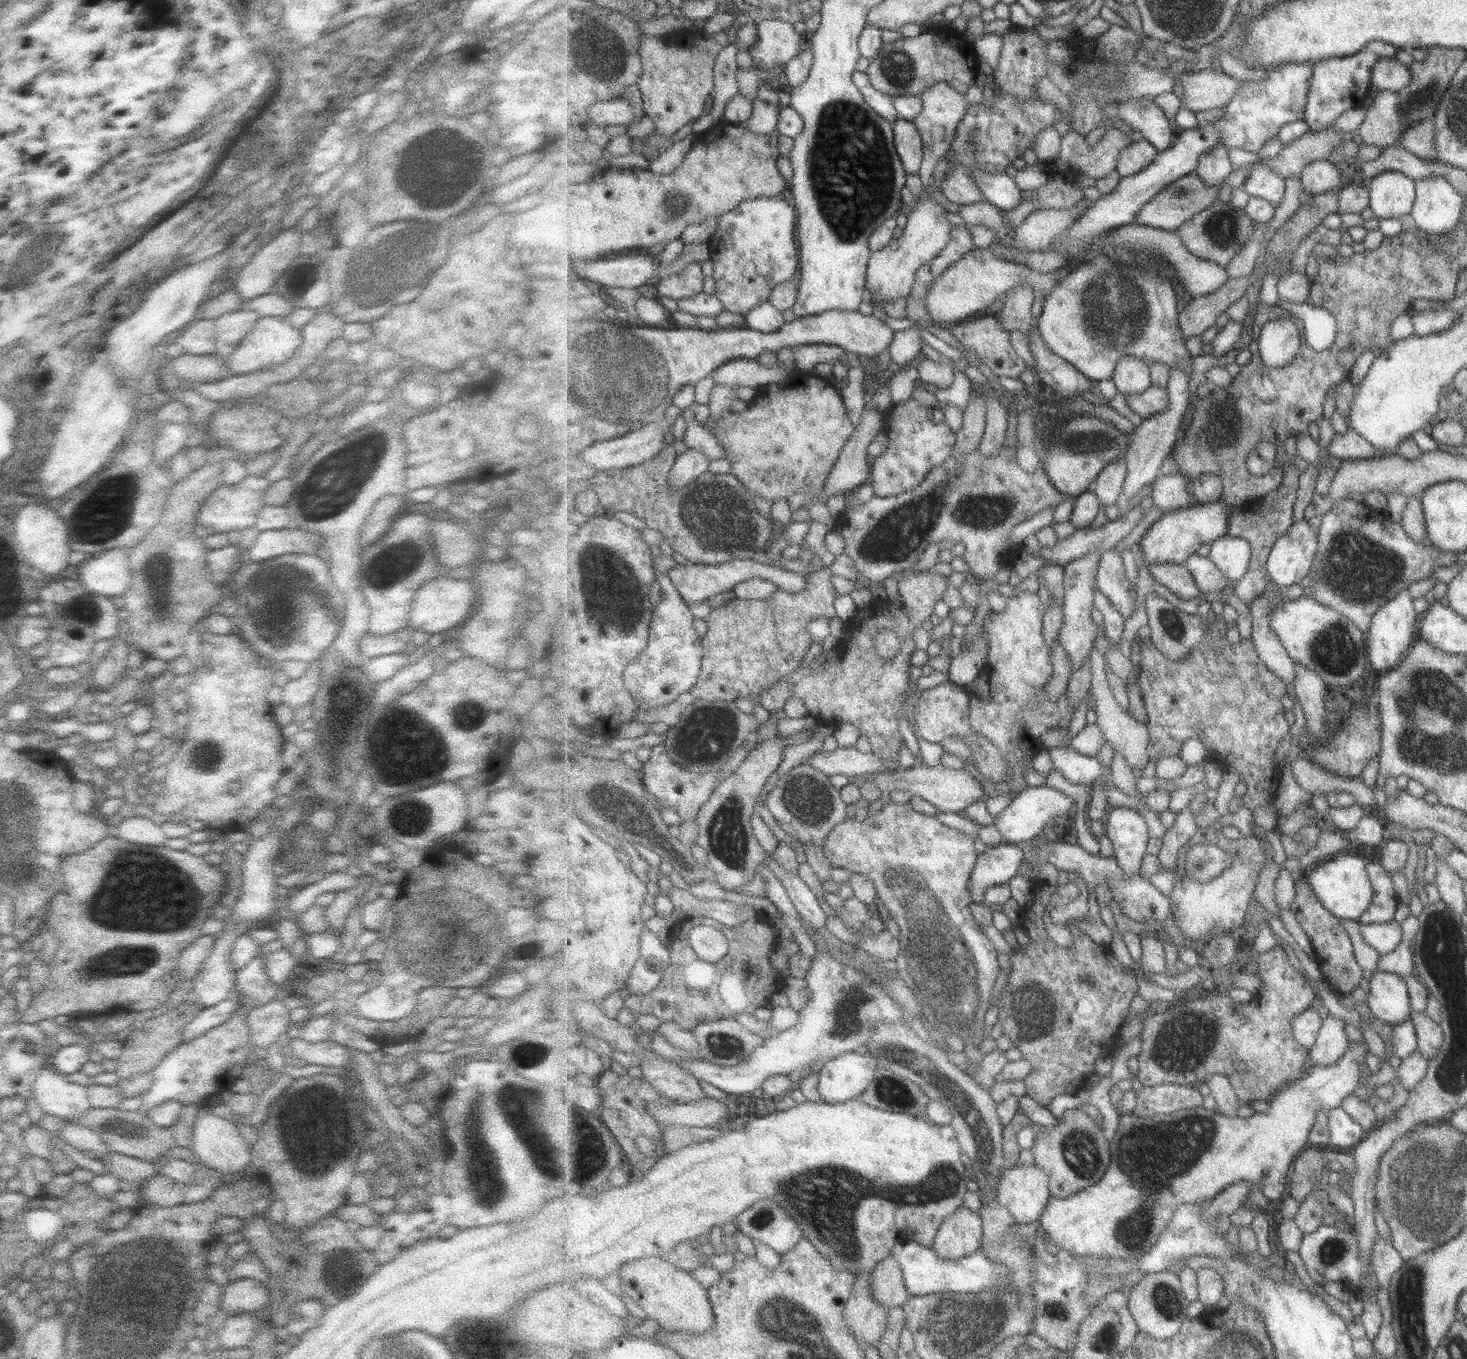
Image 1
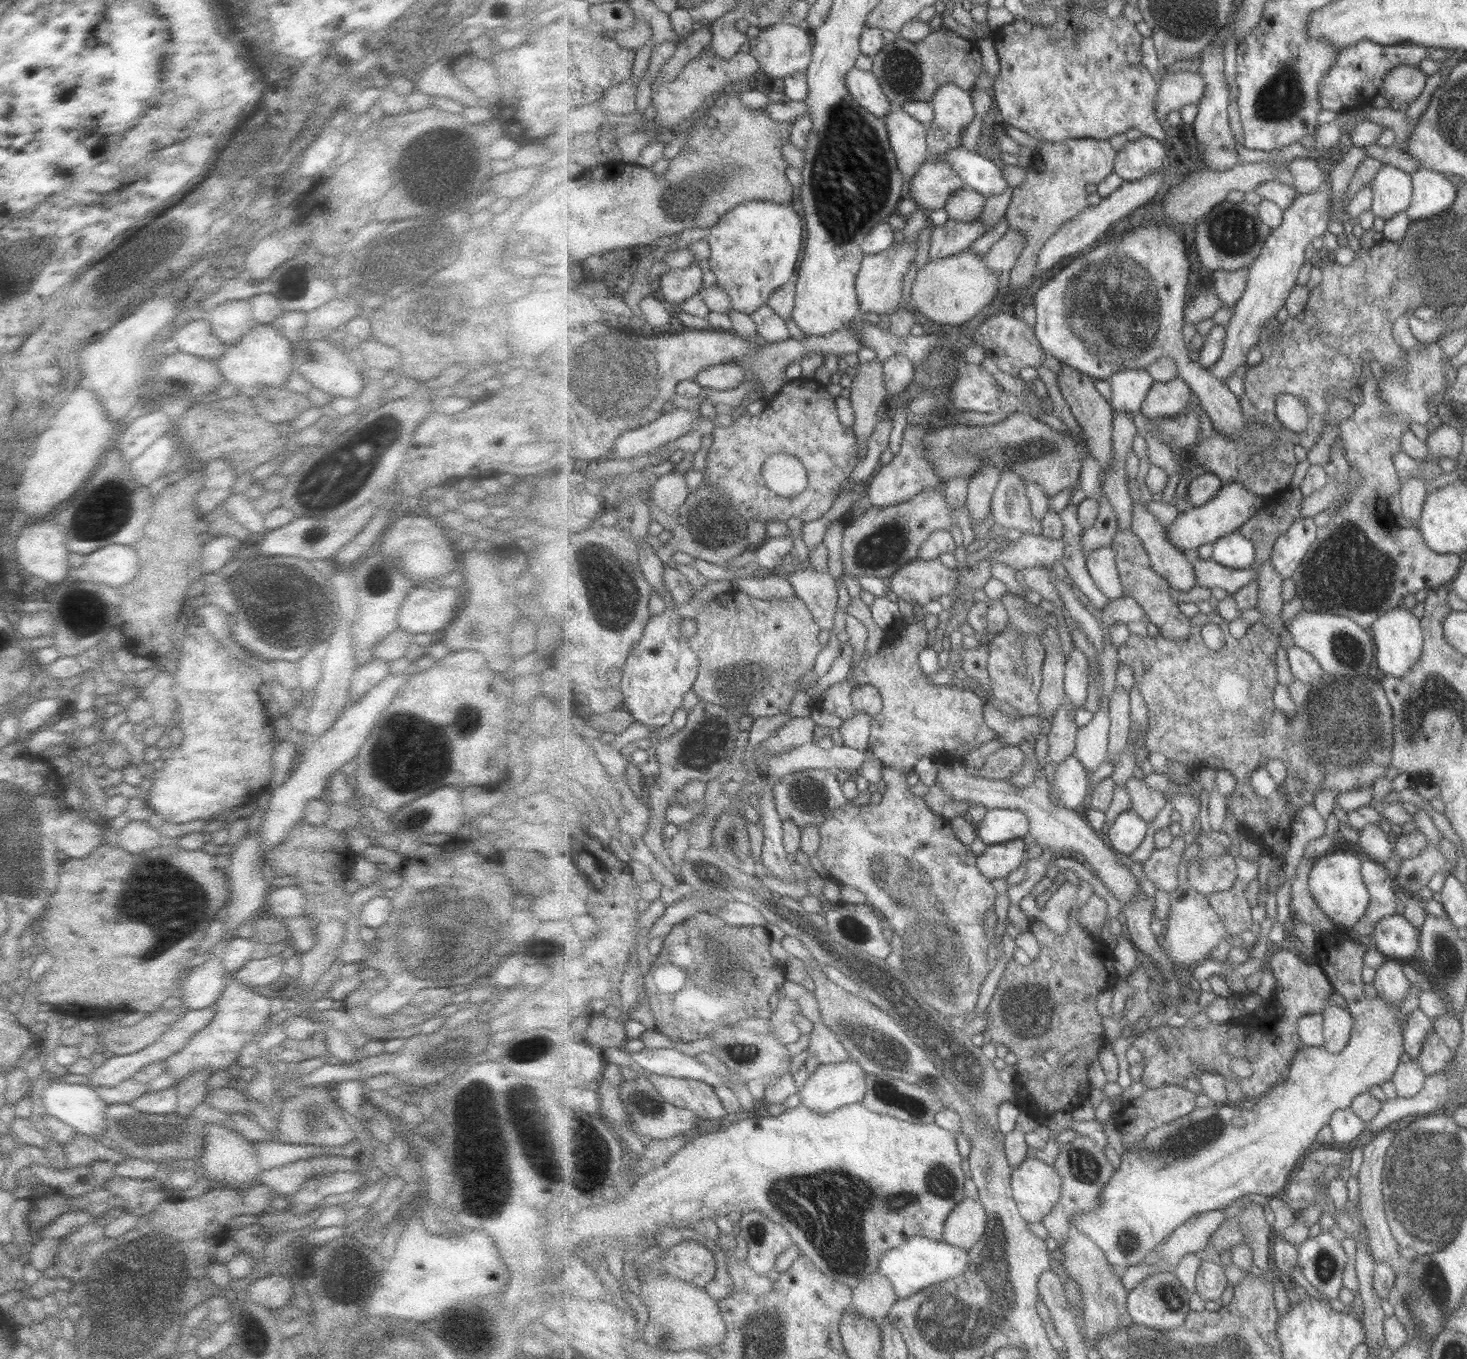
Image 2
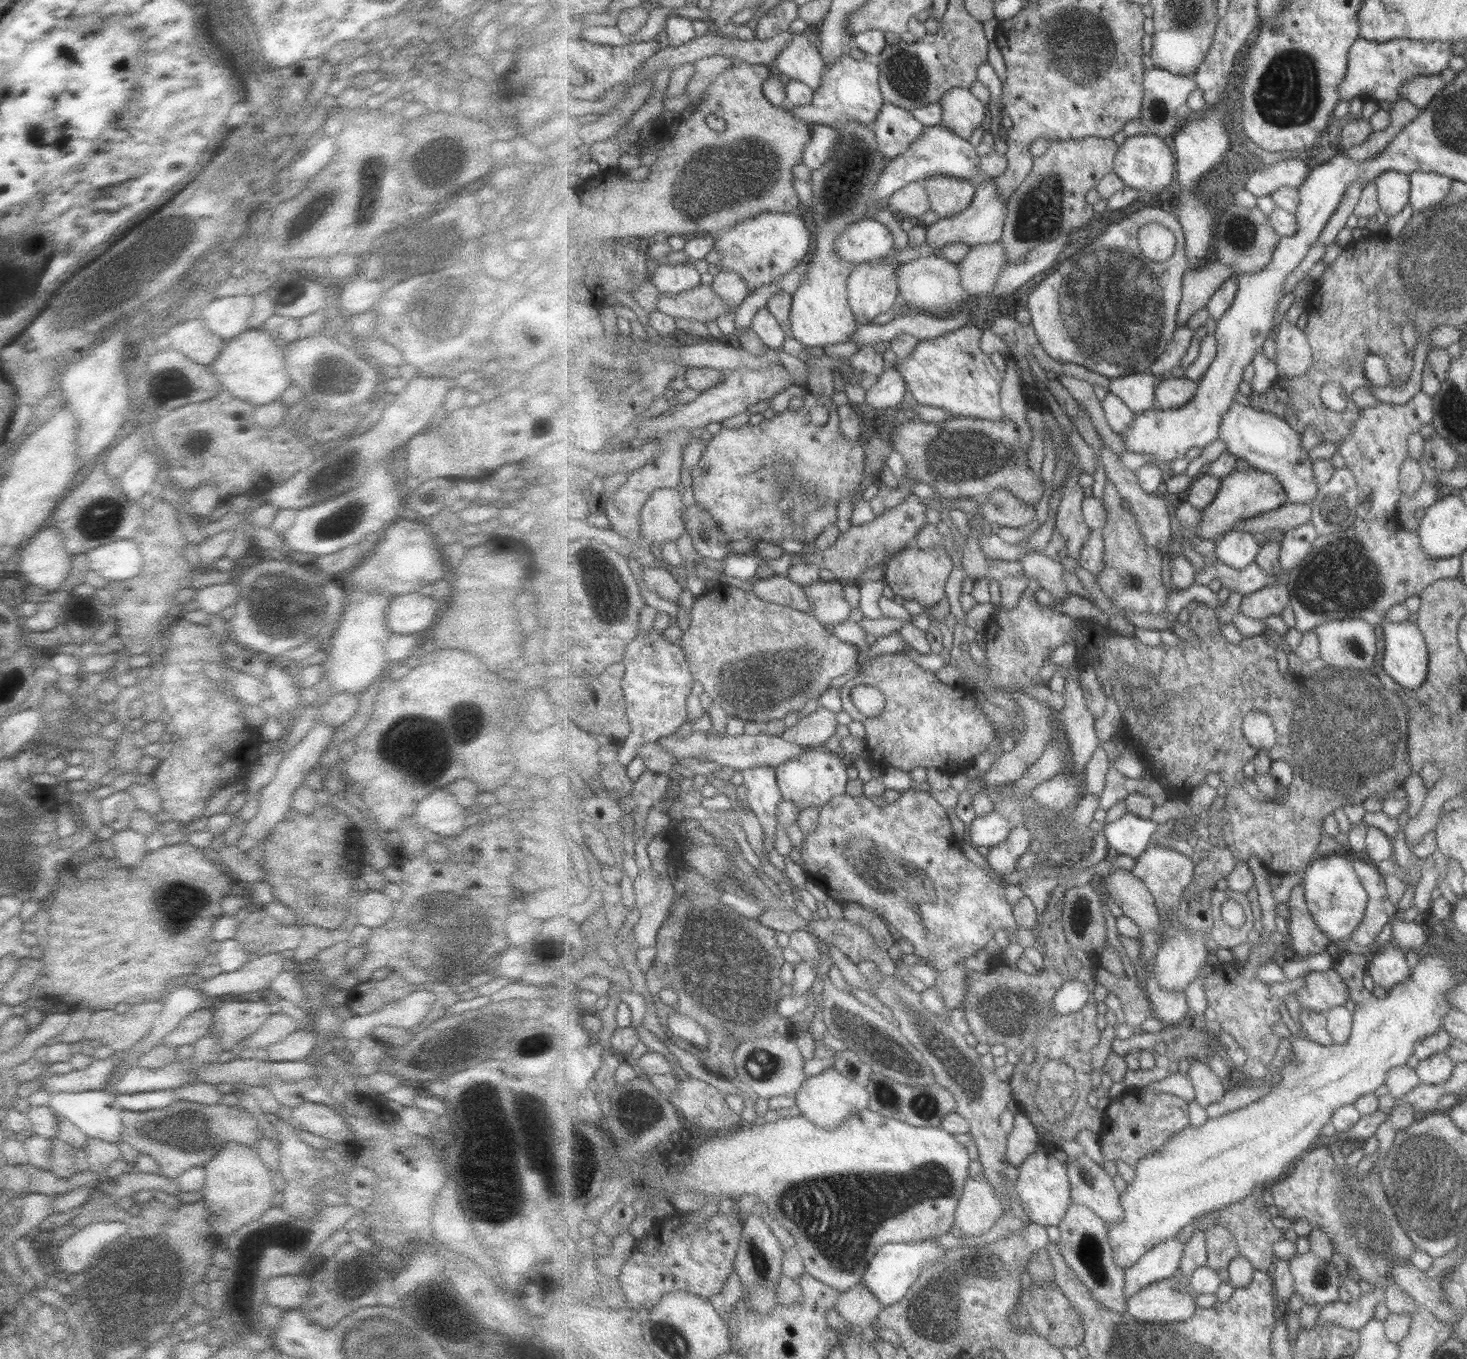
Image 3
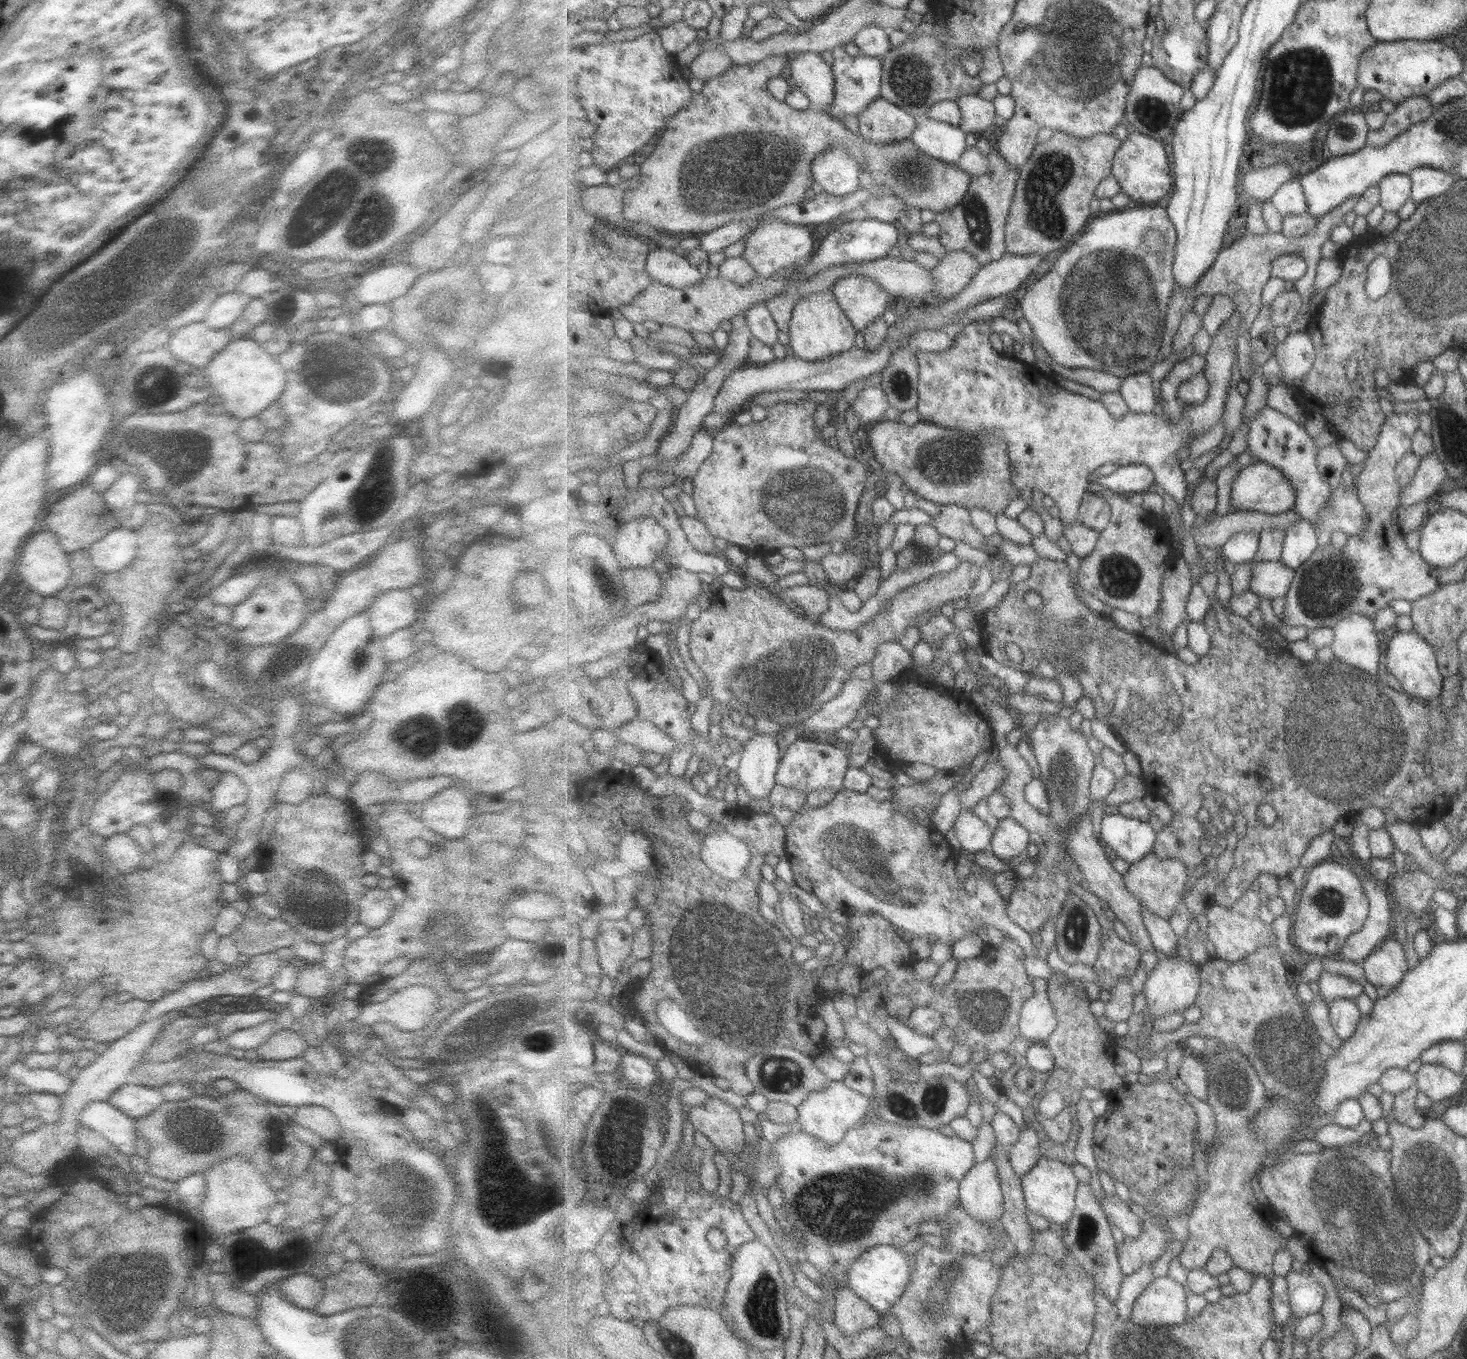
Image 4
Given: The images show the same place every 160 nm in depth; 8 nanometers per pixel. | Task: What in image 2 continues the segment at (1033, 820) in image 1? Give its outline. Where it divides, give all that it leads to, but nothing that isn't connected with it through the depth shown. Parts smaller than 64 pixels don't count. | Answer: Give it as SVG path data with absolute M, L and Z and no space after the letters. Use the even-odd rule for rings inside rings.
M991 809L977 824L978 838L987 846L1003 844L1017 838L1028 839L1030 820L1022 809Z

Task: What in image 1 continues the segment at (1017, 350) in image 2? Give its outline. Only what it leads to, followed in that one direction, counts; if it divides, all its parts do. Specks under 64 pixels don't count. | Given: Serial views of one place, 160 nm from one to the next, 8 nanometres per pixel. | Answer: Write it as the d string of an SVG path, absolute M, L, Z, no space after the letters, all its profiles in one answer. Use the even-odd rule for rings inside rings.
M990 312L988 316L970 319L961 324L953 324L949 327L956 340L964 346L966 350L973 352L983 364L987 365L998 377L1016 378L1021 376L1025 370L1026 362L1024 358L1014 349L1011 342L1011 335L1001 326L998 317Z

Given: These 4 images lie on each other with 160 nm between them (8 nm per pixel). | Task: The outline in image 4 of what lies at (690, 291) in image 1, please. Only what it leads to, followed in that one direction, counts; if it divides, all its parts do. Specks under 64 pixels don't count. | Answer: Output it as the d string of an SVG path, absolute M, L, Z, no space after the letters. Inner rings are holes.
M659 246L651 250L646 269L653 281L675 288L691 286L705 277L687 258Z

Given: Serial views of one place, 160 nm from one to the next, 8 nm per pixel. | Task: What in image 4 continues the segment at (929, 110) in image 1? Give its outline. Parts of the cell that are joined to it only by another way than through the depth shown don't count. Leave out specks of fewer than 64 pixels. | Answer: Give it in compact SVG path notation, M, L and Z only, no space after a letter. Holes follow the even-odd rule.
M969 94L957 100L961 110L961 125L965 133L981 133L987 129L995 129L995 106L993 102L980 98L978 95Z

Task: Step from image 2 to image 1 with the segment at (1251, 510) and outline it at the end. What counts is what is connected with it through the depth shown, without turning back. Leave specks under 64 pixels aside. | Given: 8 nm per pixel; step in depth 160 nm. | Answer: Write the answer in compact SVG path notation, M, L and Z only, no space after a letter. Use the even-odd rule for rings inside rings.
M1223 500L1179 509L1172 513L1163 513L1155 523L1150 525L1139 541L1147 568L1149 569L1153 563L1185 564L1190 556L1195 555L1197 548L1215 542L1228 534L1231 515L1232 505Z

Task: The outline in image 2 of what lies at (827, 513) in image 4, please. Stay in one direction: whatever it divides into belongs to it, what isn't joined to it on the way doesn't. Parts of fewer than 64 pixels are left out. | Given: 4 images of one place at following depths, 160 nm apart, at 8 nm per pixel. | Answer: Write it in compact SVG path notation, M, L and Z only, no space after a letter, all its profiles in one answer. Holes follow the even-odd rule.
M800 377L786 383L780 393L756 415L741 415L730 427L717 426L711 433L712 445L708 449L707 464L702 470L702 484L708 484L722 492L727 500L738 509L739 516L747 523L757 520L767 525L772 520L786 522L789 518L797 518L805 522L823 518L835 504L842 492L845 482L853 474L857 466L858 440L851 428L842 423L838 415L837 398L827 392L826 385L813 378ZM789 453L798 458L808 470L808 487L803 493L791 498L781 498L767 488L762 468L770 456Z

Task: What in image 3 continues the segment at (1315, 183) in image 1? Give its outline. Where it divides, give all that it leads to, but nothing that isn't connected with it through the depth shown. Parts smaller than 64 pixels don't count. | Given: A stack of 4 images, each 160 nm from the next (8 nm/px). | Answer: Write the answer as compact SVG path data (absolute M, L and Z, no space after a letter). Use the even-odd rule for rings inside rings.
M1304 157L1289 158L1285 162L1267 165L1263 170L1253 172L1245 184L1245 189L1255 197L1271 198L1277 190L1284 187L1299 190L1311 171Z

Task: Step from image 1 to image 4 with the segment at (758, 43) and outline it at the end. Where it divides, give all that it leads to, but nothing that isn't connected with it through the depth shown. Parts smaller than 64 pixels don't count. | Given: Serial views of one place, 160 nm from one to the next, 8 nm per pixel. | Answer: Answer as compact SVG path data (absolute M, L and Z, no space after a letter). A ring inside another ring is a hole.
M805 52L792 56L787 77L809 97L815 110L827 111L833 105L835 75L820 54Z

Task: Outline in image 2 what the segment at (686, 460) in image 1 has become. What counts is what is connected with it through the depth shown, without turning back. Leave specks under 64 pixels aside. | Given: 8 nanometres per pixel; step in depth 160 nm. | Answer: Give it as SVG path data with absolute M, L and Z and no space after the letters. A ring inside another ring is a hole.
M674 470L661 475L653 481L651 497L654 503L674 520L680 516L680 508L685 504L690 493L688 477L690 473L674 473Z

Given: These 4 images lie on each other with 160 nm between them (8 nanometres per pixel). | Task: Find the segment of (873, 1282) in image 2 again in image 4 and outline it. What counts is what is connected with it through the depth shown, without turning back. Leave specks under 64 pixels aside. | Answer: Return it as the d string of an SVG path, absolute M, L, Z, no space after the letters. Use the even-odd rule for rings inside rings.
M849 1286L836 1292L834 1323L845 1336L855 1336L881 1322L879 1314L866 1300L863 1300Z

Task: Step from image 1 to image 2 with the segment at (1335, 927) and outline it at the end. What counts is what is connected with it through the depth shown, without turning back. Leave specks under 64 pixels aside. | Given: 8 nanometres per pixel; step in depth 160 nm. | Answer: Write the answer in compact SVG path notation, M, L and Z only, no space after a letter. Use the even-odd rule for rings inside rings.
M1342 931L1319 936L1315 940L1316 964L1325 970L1334 990L1345 998L1348 1010L1355 1019L1350 1042L1341 1052L1332 1053L1323 1047L1304 1045L1294 1054L1287 1080L1254 1101L1252 1110L1232 1104L1197 1108L1189 1115L1153 1129L1145 1139L1125 1149L1120 1167L1102 1192L1099 1209L1079 1213L1070 1222L1070 1226L1076 1226L1090 1236L1105 1251L1115 1269L1124 1271L1130 1266L1143 1264L1176 1228L1195 1216L1227 1209L1233 1202L1251 1193L1269 1199L1280 1196L1290 1183L1293 1172L1307 1157L1309 1146L1317 1142L1319 1132L1330 1124L1334 1113L1350 1108L1355 1098L1363 1095L1371 1086L1392 1081L1401 1064L1401 1056L1406 1053L1405 1024L1397 1005L1385 1004L1379 996L1369 997L1363 990L1365 954L1367 945L1355 943Z

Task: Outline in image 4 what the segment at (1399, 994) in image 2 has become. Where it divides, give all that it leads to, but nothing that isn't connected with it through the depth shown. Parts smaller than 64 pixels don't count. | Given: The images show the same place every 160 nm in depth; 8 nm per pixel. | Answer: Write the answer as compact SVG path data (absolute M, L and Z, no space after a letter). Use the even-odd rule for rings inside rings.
M1391 939L1376 947L1376 951L1363 961L1363 965L1368 982L1387 990L1390 986L1397 987L1410 970L1403 946Z

